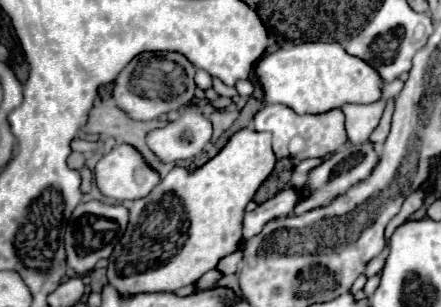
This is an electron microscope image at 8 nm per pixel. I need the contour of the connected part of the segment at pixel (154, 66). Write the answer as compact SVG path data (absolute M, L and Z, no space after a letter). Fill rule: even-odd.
M142 53L134 57L116 77L114 101L132 119L150 121L188 105L194 99L194 65L180 53Z

